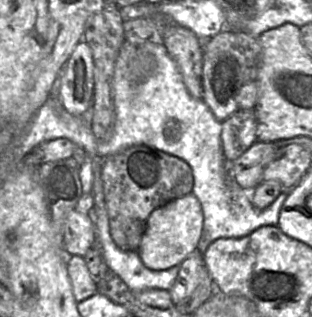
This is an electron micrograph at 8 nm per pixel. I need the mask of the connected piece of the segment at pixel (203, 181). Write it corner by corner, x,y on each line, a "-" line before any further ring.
157,38
143,42
143,43
139,43
139,44
133,44
133,43
125,41
121,48
121,51
120,51
119,57
116,61
116,64
115,64
112,85
113,85
113,94
114,94
114,105
115,105
115,125
114,125
113,134
108,141
99,142
96,139
95,135
93,134
93,131
91,128
93,108
91,107
91,105
90,105
88,111
83,116
72,115
65,109
60,97
52,94
53,93
53,87
52,87
52,89
50,90
50,94
48,96
48,100
36,112
32,121
28,125
28,127
27,127
28,132
26,134
25,134
25,131
20,132
20,135
19,135
18,141
17,141
17,146
21,147
21,154
28,154
34,147
36,147
37,145
39,145
43,142
46,142
46,141
49,141
52,139
56,139
56,138
66,138
66,139
69,139
71,142
75,143
80,149
83,149
87,154
89,154
92,157
92,167
93,167
94,158
105,159
108,156
117,154
120,151
123,151
129,147
132,147
135,145
146,145
148,147
152,147
152,148
155,148
164,153
178,157
178,158
184,160
186,163
188,163
189,166
191,167
192,172
193,172
193,178
194,178
194,186
193,186
192,193
199,199
199,201
202,205
202,210
203,210
203,215
204,215
203,234
210,240
210,242
214,242
221,238
244,237
246,235
251,234
253,231
255,231
261,227
274,226
274,225
278,224
279,214
280,214
282,205
287,197
287,191
283,191
276,198
276,200
271,205
269,205
267,208
258,209
252,204
248,191
244,190
237,183
237,181
234,179
234,176
233,176
233,180
229,178
229,176
227,175
227,161
225,160
225,158
223,156
222,146
221,146
221,138
220,138
223,122
218,121
214,117
214,115
212,114
212,112
210,111
210,109
204,103
203,100
196,99
189,93
188,89
186,89
186,85
183,81
182,74
181,74
180,70
178,69
177,64
175,63
175,61
172,59
172,57
168,53
167,48
162,41
158,40

